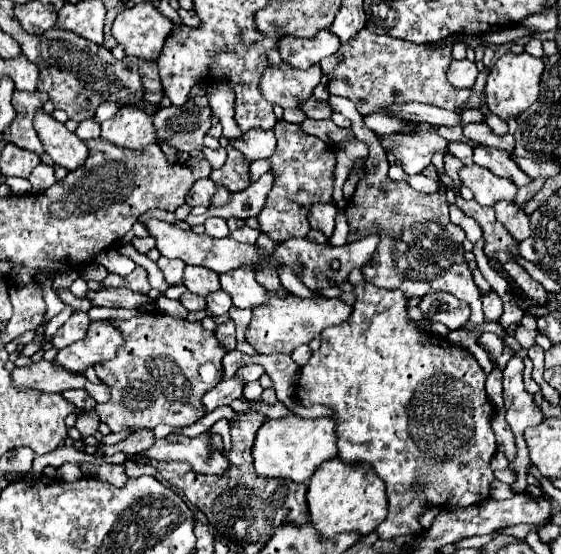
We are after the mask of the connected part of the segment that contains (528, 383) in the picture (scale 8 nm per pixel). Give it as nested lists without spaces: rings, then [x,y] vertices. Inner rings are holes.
[[[526,359],[524,361],[524,371],[523,371],[523,380],[524,380],[524,385],[525,389],[527,390],[528,393],[530,394],[535,394],[536,392],[540,391],[540,386],[532,380],[531,373],[532,373],[532,361],[530,359]]]

